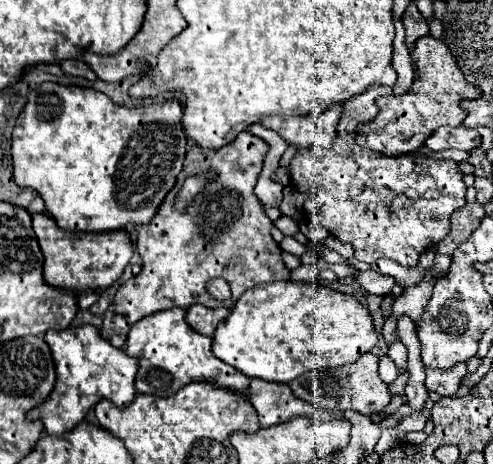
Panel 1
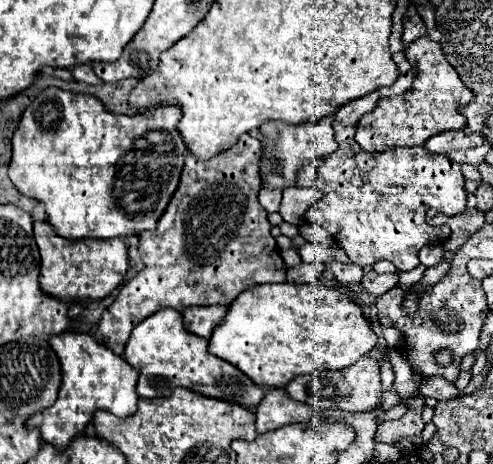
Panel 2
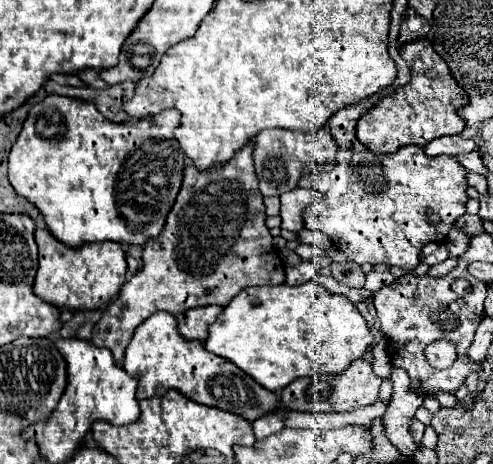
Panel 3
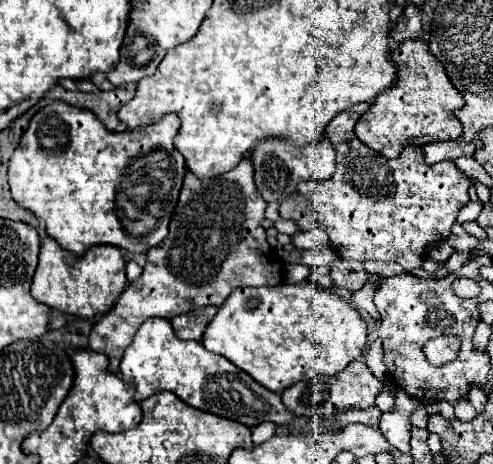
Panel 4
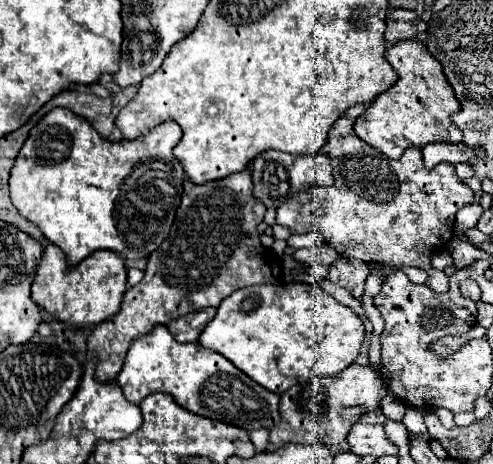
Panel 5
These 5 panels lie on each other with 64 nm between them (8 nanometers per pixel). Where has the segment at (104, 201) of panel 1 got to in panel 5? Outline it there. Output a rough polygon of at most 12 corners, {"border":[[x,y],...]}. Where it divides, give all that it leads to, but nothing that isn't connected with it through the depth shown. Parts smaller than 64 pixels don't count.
{"border":[[68,108],[10,170],[24,218],[78,264],[148,258],[184,170],[174,120],[108,140]]}

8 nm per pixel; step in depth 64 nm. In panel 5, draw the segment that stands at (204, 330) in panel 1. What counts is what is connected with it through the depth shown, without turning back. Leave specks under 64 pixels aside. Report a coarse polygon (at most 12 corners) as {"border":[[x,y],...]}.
{"border":[[216,308],[172,320],[168,330],[178,342],[198,342]]}

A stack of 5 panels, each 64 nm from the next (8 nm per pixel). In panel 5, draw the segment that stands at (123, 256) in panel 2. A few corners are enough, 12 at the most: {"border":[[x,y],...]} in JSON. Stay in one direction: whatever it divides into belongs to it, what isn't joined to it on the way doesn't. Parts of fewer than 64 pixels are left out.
{"border":[[48,244],[32,300],[70,326],[114,316],[124,260],[96,250],[80,264]]}

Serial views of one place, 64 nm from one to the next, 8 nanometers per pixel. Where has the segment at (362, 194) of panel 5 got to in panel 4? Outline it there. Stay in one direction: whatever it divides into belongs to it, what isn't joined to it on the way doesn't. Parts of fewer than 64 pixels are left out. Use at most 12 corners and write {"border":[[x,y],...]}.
{"border":[[340,112],[330,180],[300,212],[346,260],[420,268],[444,242],[470,178],[408,146],[388,160]]}

